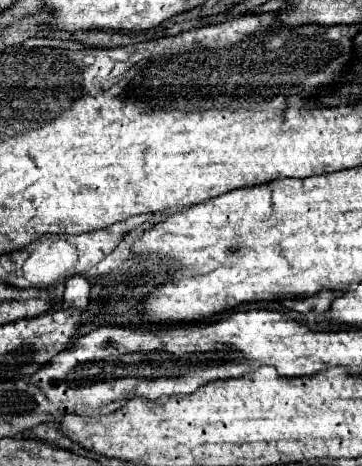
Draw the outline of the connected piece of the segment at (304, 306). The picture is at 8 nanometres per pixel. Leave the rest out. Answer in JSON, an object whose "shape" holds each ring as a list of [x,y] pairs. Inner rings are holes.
{"shape":[[[321,291],[309,299],[297,299],[297,301],[283,301],[283,305],[287,309],[293,309],[293,311],[299,311],[299,313],[307,313],[307,311],[315,311],[315,313],[325,313],[333,301],[333,297],[337,297],[341,293],[337,291]]]}

